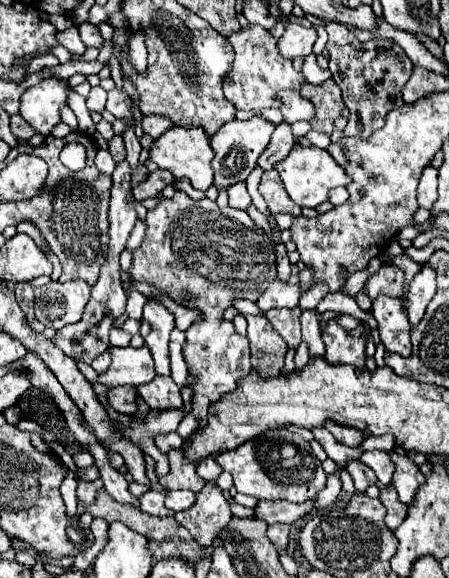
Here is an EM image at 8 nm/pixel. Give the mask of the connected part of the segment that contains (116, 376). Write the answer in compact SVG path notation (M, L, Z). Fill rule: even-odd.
M147 346L141 348L110 347L111 366L107 368L105 374L99 376L99 382L105 384L107 388L115 386L137 386L137 384L147 384L155 376L153 370L153 358Z

